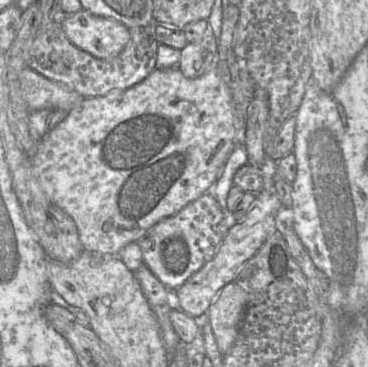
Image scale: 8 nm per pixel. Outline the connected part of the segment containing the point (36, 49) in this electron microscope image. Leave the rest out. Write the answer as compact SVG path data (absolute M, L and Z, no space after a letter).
M55 22L51 23L49 26L41 26L40 24L29 48L27 67L54 82L76 91L83 97L104 96L113 90L128 89L143 81L155 69L159 44L154 36L153 26L151 28L129 28L129 31L130 40L117 56L110 59L99 59L76 47L68 39L60 24Z

